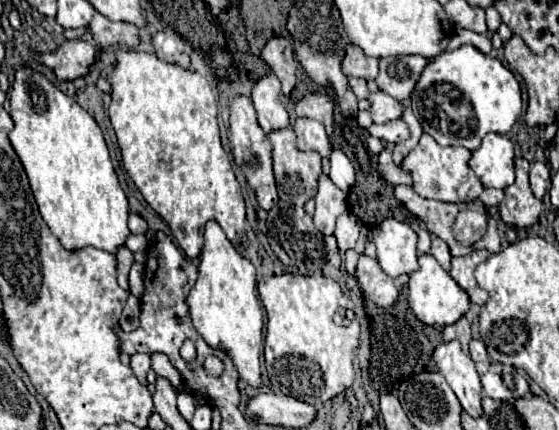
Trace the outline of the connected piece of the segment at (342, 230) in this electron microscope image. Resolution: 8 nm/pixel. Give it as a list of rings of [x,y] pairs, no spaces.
[[[350,212],[340,214],[340,218],[336,222],[336,232],[334,232],[334,236],[338,240],[338,248],[342,252],[346,252],[348,248],[354,248],[358,234],[360,234],[360,220]]]

